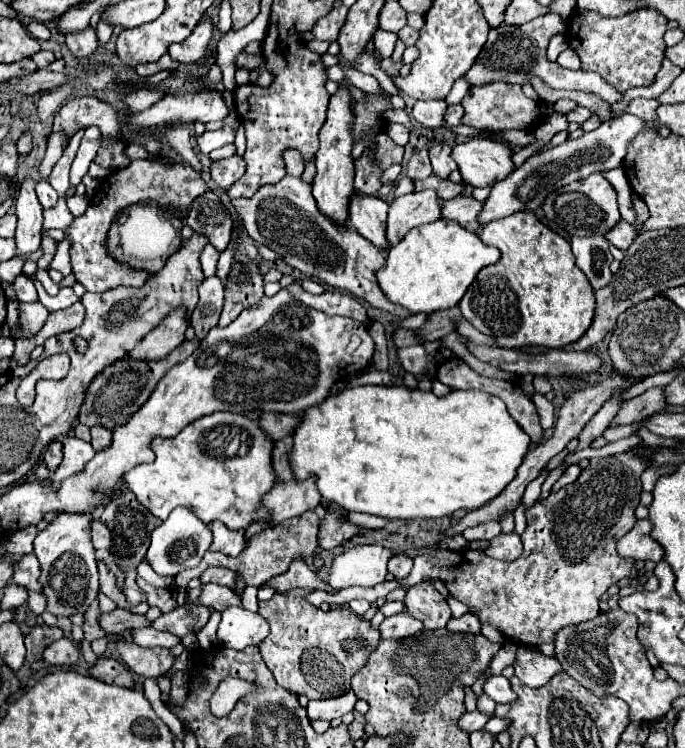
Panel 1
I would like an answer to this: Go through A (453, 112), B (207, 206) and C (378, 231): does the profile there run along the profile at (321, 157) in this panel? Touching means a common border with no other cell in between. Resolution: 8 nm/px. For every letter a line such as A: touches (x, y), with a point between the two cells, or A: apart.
A: apart
B: apart
C: touches (348, 208)

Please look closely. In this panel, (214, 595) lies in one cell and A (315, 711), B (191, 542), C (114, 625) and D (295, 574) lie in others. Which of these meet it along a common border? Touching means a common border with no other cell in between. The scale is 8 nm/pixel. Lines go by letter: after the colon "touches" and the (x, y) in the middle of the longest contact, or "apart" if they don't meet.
A: apart
B: apart
C: apart
D: apart

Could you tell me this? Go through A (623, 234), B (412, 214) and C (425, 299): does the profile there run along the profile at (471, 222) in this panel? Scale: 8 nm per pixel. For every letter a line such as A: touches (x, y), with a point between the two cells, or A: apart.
A: apart
B: touches (441, 208)
C: touches (460, 224)

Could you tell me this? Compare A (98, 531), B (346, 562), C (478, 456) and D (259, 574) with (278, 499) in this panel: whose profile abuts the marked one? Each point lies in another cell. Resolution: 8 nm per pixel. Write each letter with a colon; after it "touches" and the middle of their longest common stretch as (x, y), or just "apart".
A: apart
B: apart
C: touches (315, 482)
D: touches (292, 517)

